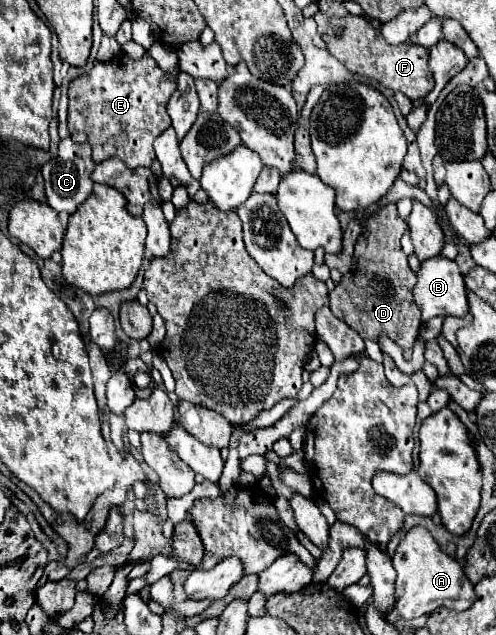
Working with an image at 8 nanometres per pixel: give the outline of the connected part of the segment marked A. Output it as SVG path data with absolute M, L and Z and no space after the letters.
M413 527L405 533L393 555L393 567L397 573L395 609L403 619L429 615L437 607L465 611L475 599L473 585L469 583L469 579L465 579L463 567L455 559L445 555L437 547L437 541L423 527Z

